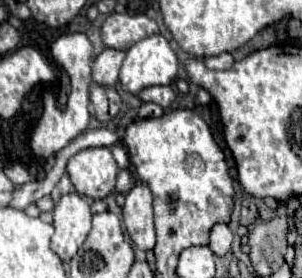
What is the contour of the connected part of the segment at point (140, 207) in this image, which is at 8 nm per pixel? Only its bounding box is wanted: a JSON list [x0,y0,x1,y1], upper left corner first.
[124,181,156,251]

